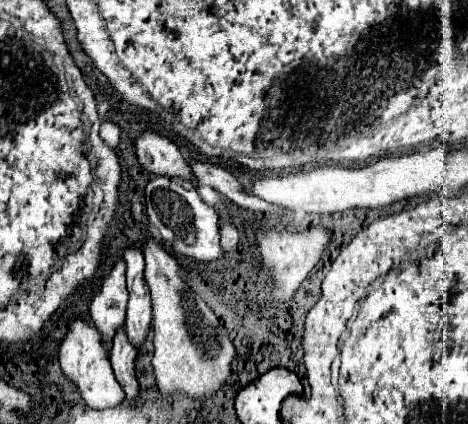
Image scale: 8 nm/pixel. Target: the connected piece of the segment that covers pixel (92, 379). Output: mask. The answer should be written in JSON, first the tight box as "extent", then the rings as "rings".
{"extent":[59,320,125,408],"rings":[[[83,320],[71,322],[71,328],[59,346],[61,370],[77,386],[77,390],[81,392],[81,396],[89,408],[117,406],[125,398],[123,388],[115,380],[115,374],[113,374],[113,368],[109,364],[109,356],[105,350],[107,348],[103,346],[101,334],[97,332],[97,328],[91,322],[83,322]]]}

